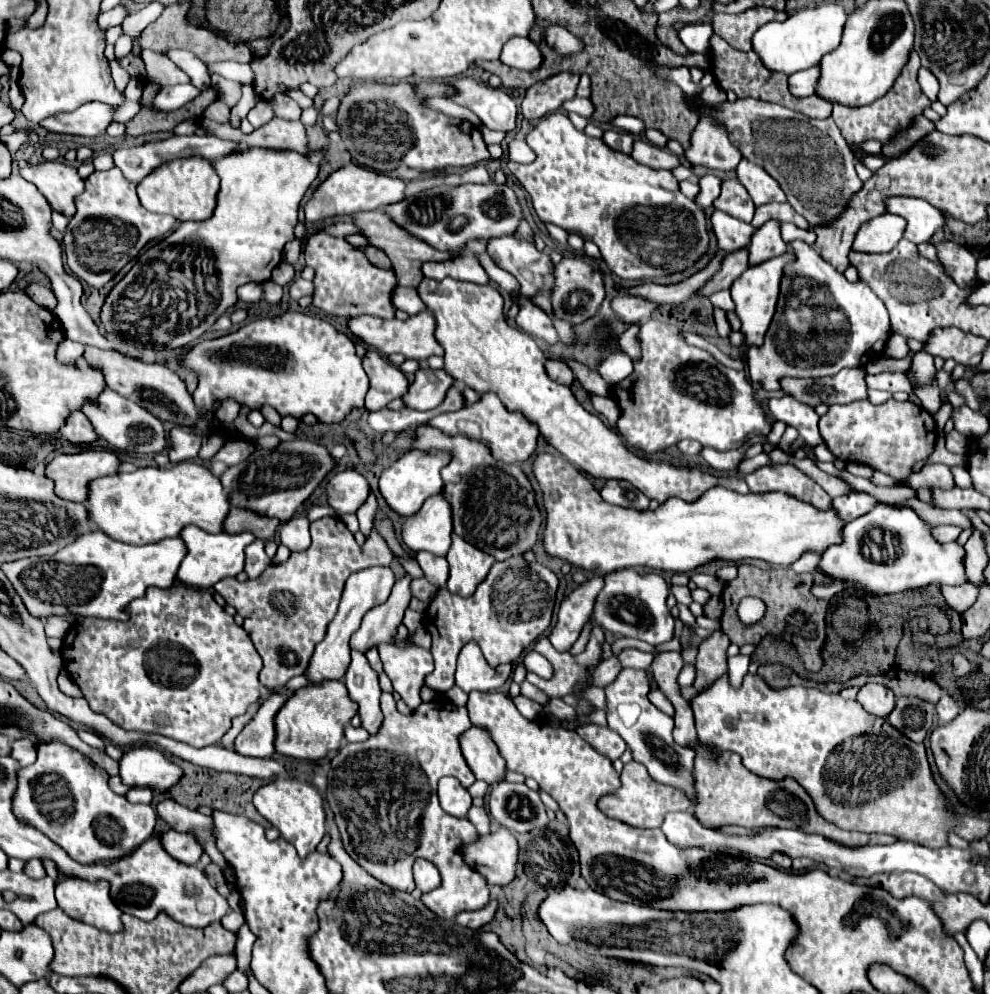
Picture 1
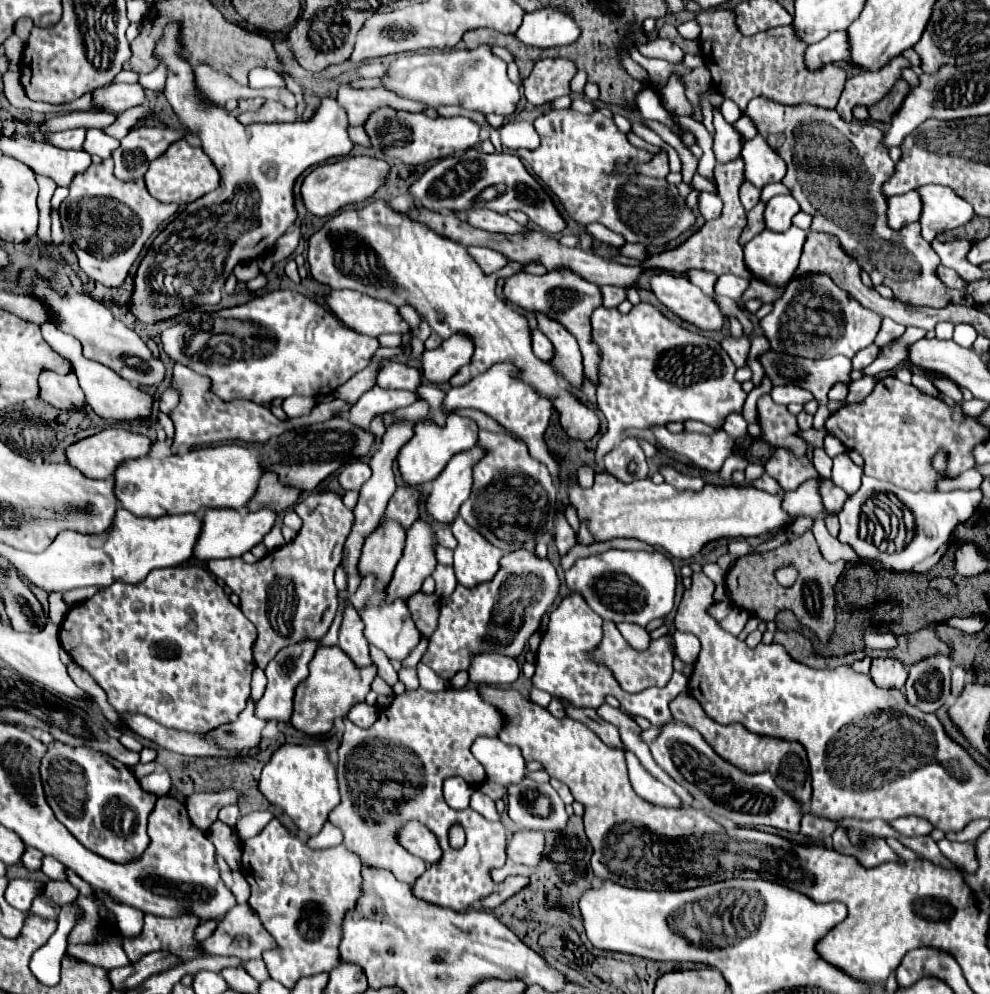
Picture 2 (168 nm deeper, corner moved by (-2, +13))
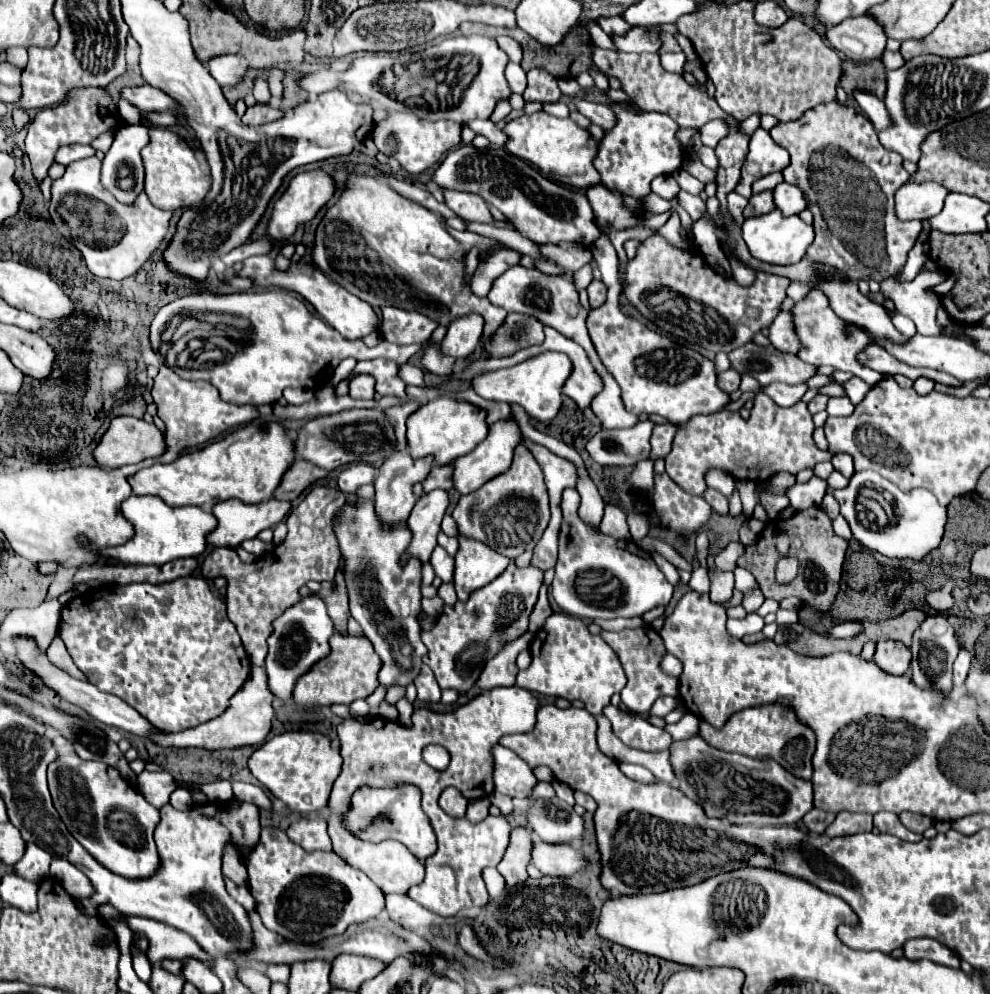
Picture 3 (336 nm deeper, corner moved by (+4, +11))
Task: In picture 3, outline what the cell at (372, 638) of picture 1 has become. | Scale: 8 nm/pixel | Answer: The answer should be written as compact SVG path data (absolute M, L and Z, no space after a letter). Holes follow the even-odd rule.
M433 490L417 500L415 508L407 518L407 526L413 538L407 546L407 552L403 554L401 564L405 564L411 558L417 558L421 564L429 562L431 552L437 546L437 534L441 530L441 520L447 504L449 498L443 490Z

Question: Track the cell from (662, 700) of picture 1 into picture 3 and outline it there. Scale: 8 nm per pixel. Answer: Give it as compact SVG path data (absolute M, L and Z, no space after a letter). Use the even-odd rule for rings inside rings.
M635 628L635 630L621 630L621 632L601 632L601 638L617 652L627 684L621 692L621 702L633 712L649 712L653 702L659 696L677 696L679 694L679 680L665 674L661 668L663 656L667 656L667 648L663 648L663 638L653 628Z

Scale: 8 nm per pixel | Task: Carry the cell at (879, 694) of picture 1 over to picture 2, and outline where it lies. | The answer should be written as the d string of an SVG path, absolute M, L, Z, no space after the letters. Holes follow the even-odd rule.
M875 658L871 666L871 678L879 686L905 686L909 670L897 658Z

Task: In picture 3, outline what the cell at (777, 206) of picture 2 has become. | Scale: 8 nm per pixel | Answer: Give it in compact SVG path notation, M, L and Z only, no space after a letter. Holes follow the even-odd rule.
M787 182L779 184L773 190L773 200L775 200L775 208L779 208L783 212L783 216L799 214L807 206L807 202L803 198L803 192L797 186L791 186Z

